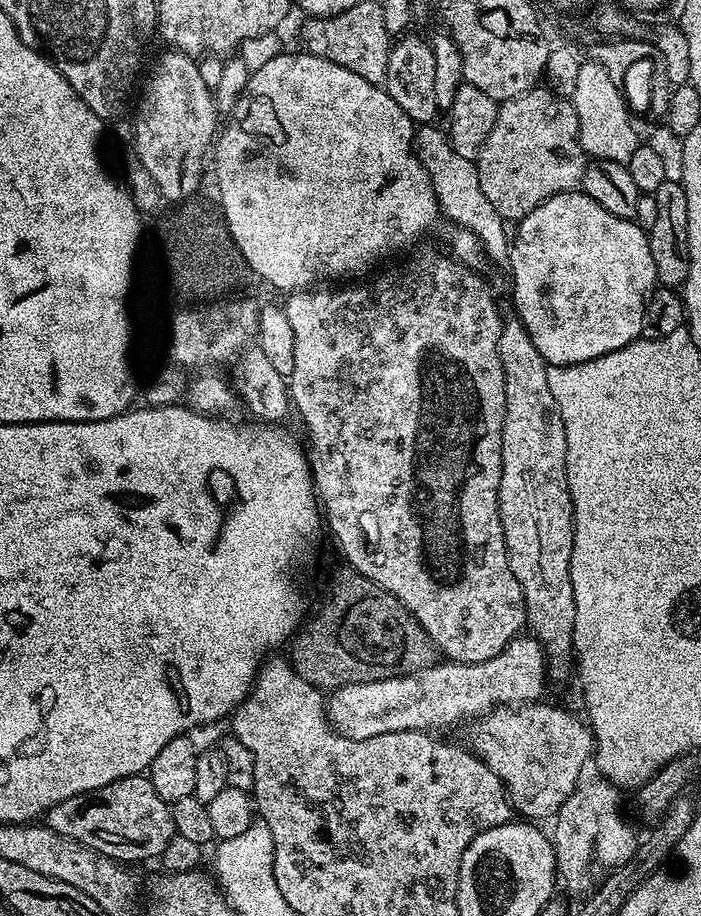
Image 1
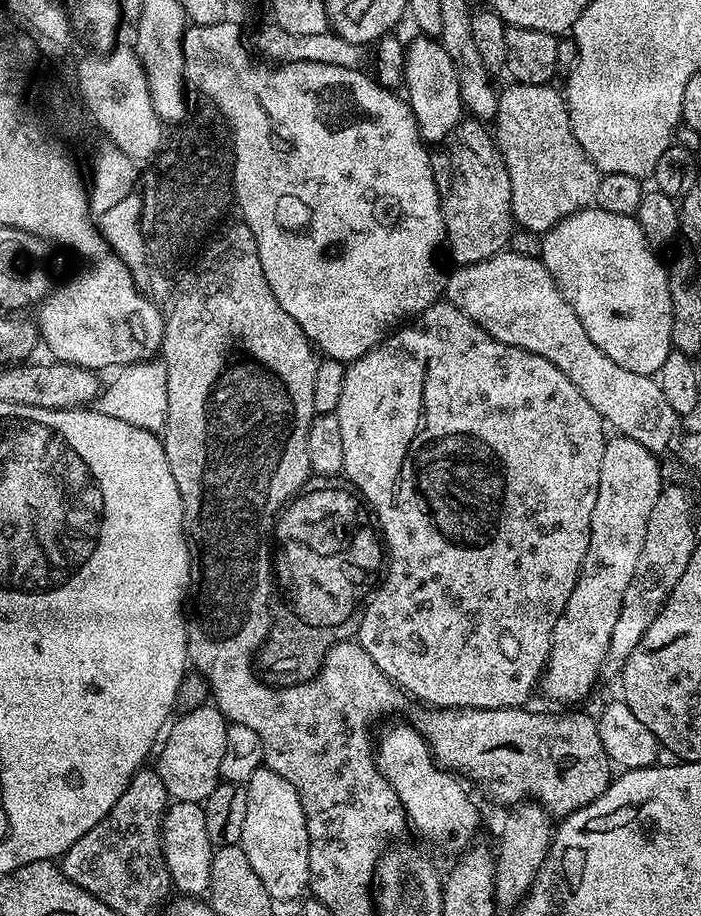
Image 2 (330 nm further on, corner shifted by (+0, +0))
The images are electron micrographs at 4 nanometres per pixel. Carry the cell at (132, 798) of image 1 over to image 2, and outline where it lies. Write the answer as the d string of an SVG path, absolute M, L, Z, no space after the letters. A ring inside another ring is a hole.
M181 800L169 803L164 811L164 821L160 824L160 845L173 889L184 898L203 897L210 886L210 866L214 851L210 834L206 834L203 807Z

